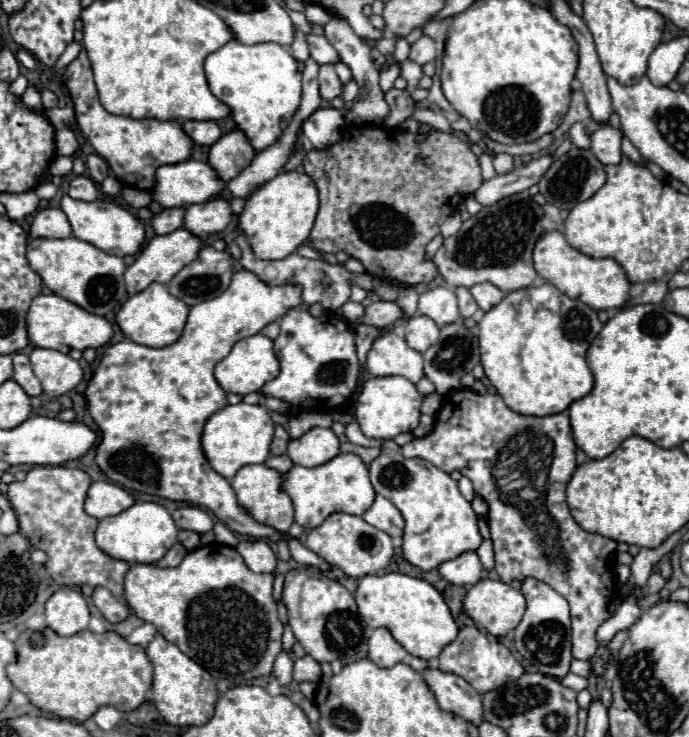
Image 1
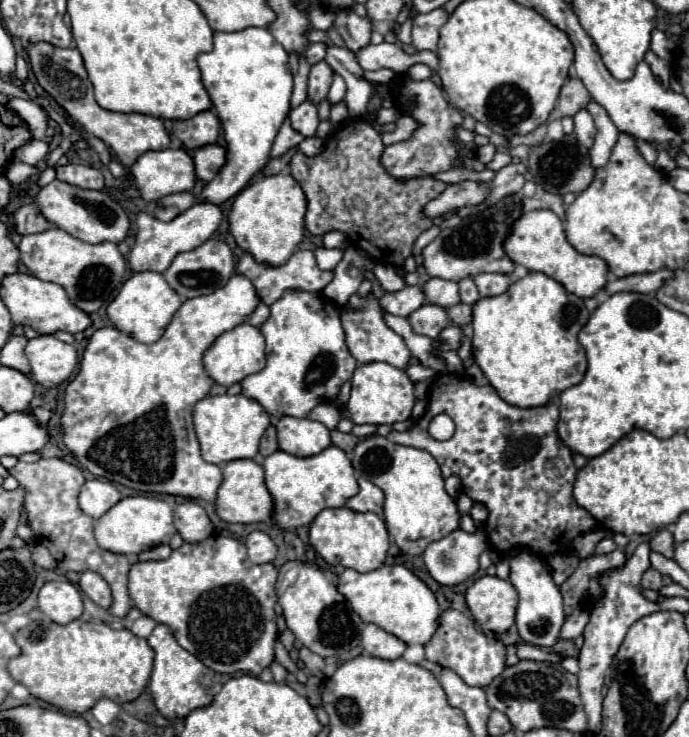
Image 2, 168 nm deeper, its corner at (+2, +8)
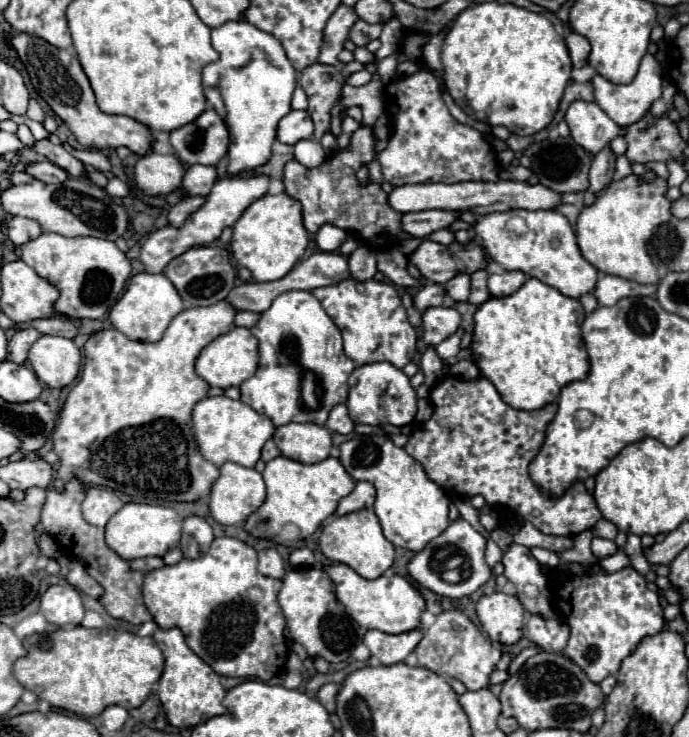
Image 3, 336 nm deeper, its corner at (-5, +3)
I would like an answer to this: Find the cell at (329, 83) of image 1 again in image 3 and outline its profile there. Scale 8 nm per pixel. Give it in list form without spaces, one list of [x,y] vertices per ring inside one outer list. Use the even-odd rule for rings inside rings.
[[[313,63],[309,69],[305,69],[299,77],[299,85],[305,89],[309,97],[309,115],[315,123],[315,137],[319,139],[325,131],[329,131],[329,109],[337,101],[341,85],[345,79],[341,73],[337,73],[337,67],[333,65],[321,65]]]

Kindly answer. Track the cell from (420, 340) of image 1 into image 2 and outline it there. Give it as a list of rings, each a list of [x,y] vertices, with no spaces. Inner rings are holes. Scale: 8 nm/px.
[[[422,304],[422,308],[412,312],[408,316],[408,320],[416,334],[424,334],[430,338],[438,336],[438,332],[442,332],[442,328],[446,328],[446,324],[450,324],[446,310],[438,308],[436,304]]]

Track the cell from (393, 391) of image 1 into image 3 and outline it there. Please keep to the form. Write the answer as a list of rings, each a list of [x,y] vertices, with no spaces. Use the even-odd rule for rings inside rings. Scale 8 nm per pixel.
[[[369,363],[357,367],[349,377],[349,417],[355,423],[381,425],[389,423],[395,427],[405,427],[415,419],[417,395],[409,383],[409,377],[391,363]]]

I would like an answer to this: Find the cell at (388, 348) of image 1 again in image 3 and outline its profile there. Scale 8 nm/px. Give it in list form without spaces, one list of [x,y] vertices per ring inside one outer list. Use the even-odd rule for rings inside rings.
[[[347,279],[347,281],[341,281],[339,285],[321,287],[311,293],[321,301],[327,315],[341,329],[345,355],[351,357],[357,365],[387,361],[403,369],[413,359],[417,333],[409,323],[407,311],[393,285],[377,283],[373,279],[365,283]]]

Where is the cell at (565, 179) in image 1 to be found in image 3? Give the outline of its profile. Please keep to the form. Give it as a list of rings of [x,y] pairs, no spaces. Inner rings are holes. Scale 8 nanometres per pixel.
[[[559,137],[555,143],[541,141],[529,145],[523,155],[527,155],[533,163],[533,173],[539,177],[541,185],[557,191],[557,193],[577,193],[589,189],[589,167],[591,167],[591,155],[577,145],[571,137]]]

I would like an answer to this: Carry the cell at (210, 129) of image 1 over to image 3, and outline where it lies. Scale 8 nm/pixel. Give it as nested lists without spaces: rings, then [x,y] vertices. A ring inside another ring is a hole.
[[[207,109],[193,123],[171,131],[171,145],[181,163],[217,165],[227,153],[229,131],[217,111]]]

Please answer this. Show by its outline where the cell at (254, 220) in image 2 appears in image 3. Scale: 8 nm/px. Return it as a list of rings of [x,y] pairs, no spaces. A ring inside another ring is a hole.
[[[267,193],[253,201],[233,225],[231,253],[239,265],[247,267],[253,273],[255,281],[277,281],[285,277],[303,257],[307,243],[309,235],[303,225],[301,203],[287,193]]]

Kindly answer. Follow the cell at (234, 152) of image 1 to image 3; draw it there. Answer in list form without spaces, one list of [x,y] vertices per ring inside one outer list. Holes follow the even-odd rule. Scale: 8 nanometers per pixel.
[[[191,165],[185,173],[183,189],[189,195],[207,195],[217,183],[217,167],[213,165]]]

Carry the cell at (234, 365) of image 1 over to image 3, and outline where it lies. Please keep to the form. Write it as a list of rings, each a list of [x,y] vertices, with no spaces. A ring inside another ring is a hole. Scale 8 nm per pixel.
[[[233,327],[229,333],[219,335],[215,341],[211,341],[199,355],[195,369],[199,377],[203,377],[211,387],[239,387],[245,379],[253,377],[257,371],[257,339],[247,327]]]

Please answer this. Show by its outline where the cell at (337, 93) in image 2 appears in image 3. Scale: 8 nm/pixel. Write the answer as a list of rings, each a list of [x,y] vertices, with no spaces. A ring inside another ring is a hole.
[[[373,79],[363,87],[353,87],[349,83],[343,85],[341,97],[331,107],[331,131],[337,137],[341,133],[341,113],[349,107],[359,105],[363,109],[362,125],[373,127],[377,117],[383,113],[383,97],[381,97],[381,81]]]

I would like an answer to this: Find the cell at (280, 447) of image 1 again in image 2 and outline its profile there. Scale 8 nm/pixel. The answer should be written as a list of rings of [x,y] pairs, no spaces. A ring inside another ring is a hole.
[[[268,426],[262,440],[260,440],[260,454],[262,456],[270,456],[272,452],[278,450],[278,442],[276,442],[276,428]]]

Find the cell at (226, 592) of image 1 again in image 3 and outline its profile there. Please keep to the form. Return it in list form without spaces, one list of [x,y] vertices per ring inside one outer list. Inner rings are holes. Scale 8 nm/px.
[[[219,537],[211,543],[211,549],[203,557],[183,557],[175,565],[149,571],[143,581],[143,599],[155,623],[161,629],[181,629],[191,651],[199,655],[215,673],[225,677],[257,677],[261,681],[269,681],[285,669],[287,661],[287,645],[283,635],[285,617],[281,617],[281,607],[277,603],[279,589],[281,579],[273,579],[257,571],[257,551],[251,545],[233,537]],[[251,587],[259,587],[263,591],[259,603],[249,599],[247,591]]]

